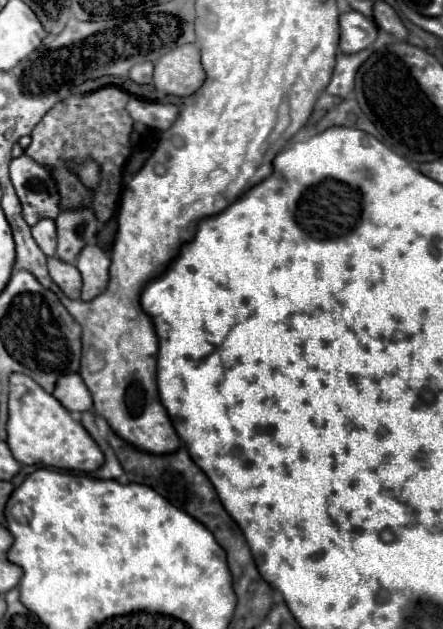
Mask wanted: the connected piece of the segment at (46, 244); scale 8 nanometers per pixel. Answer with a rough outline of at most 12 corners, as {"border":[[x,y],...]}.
{"border":[[53,219],[31,227],[35,243],[47,257],[55,255],[57,233]]}

